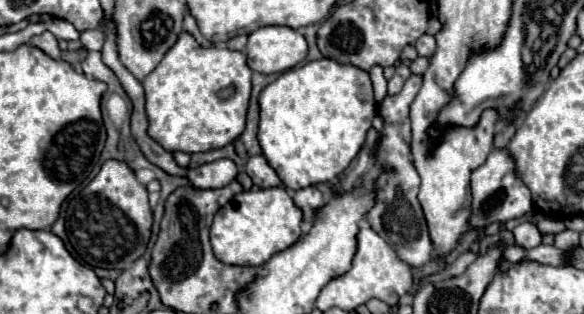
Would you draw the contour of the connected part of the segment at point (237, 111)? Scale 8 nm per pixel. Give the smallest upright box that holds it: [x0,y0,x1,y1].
[144,32,252,154]

